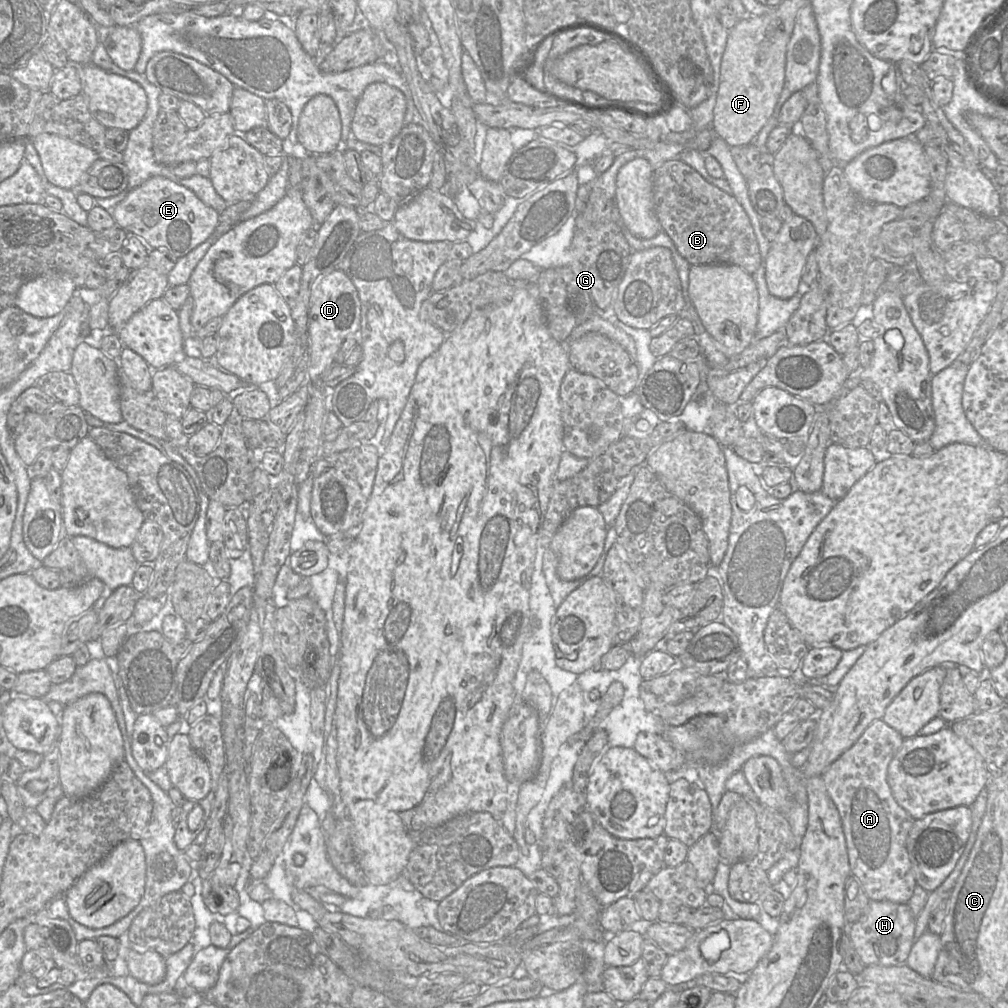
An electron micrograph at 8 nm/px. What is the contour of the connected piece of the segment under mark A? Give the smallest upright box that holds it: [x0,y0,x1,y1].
[821,719,917,904]

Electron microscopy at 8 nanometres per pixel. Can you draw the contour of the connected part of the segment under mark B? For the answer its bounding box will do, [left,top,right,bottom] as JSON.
[652,159,763,275]

